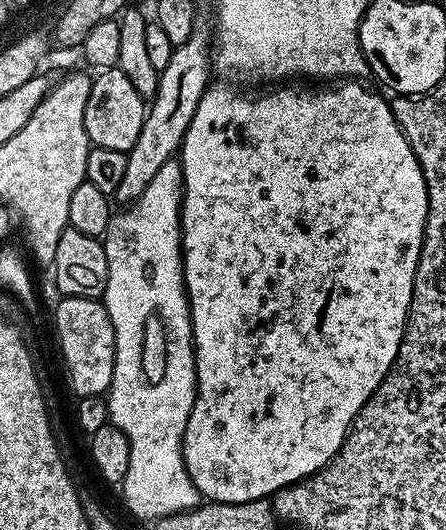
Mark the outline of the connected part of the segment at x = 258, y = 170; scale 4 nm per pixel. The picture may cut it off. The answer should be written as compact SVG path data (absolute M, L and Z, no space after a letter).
M202 26L194 27L191 38L187 42L176 45L171 54L171 62L167 62L165 69L157 78L157 92L148 101L143 130L139 130L139 138L135 138L135 146L125 153L127 158L127 170L119 182L119 190L115 193L118 205L128 206L147 190L147 182L155 178L155 173L163 167L163 162L174 159L175 154L181 148L179 163L181 166L181 265L185 275L185 293L189 299L189 313L191 314L191 326L193 327L193 353L195 354L195 370L197 371L197 397L193 403L193 409L187 422L187 430L181 436L181 453L187 474L191 482L195 482L198 492L206 501L218 504L252 504L264 501L272 497L280 488L286 488L288 484L300 484L308 476L316 476L317 471L333 461L333 456L343 446L345 435L349 433L349 427L359 414L359 410L371 398L371 394L385 381L385 375L391 370L395 358L399 354L399 346L405 338L405 321L409 319L409 303L413 297L413 277L417 274L417 263L421 257L421 247L425 245L425 223L429 213L429 195L427 194L427 182L423 178L423 170L403 134L403 130L397 124L393 113L392 103L384 100L377 92L372 92L367 85L361 84L360 79L345 78L340 82L330 83L328 86L313 86L313 89L304 88L301 82L285 82L280 86L273 86L270 92L261 92L258 96L248 96L237 88L232 88L232 83L213 84L205 92L209 84L209 68L211 72L211 32Z

